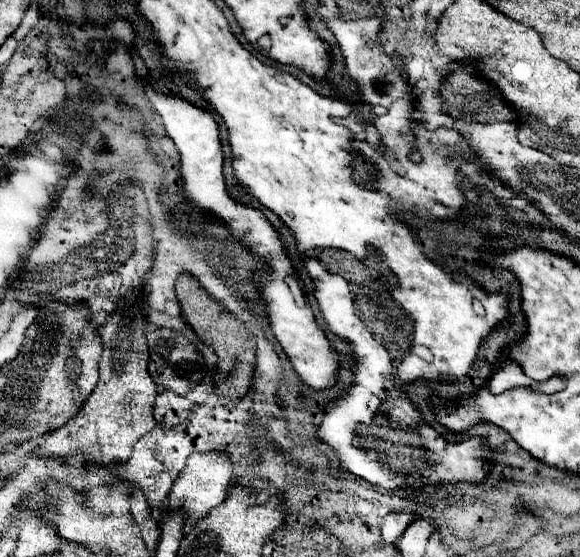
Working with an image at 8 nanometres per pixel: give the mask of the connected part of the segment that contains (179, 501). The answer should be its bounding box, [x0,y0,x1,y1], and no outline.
[167,452,233,526]

